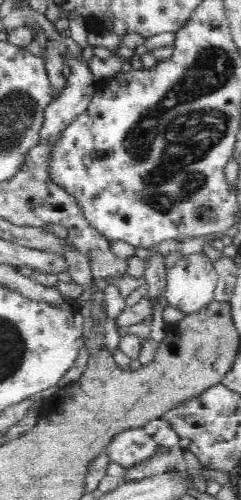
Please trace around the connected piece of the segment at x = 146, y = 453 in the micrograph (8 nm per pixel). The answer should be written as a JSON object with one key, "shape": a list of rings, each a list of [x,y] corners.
{"shape":[[[143,428],[119,434],[105,451],[111,454],[111,461],[122,467],[131,467],[161,454],[159,444]]]}

